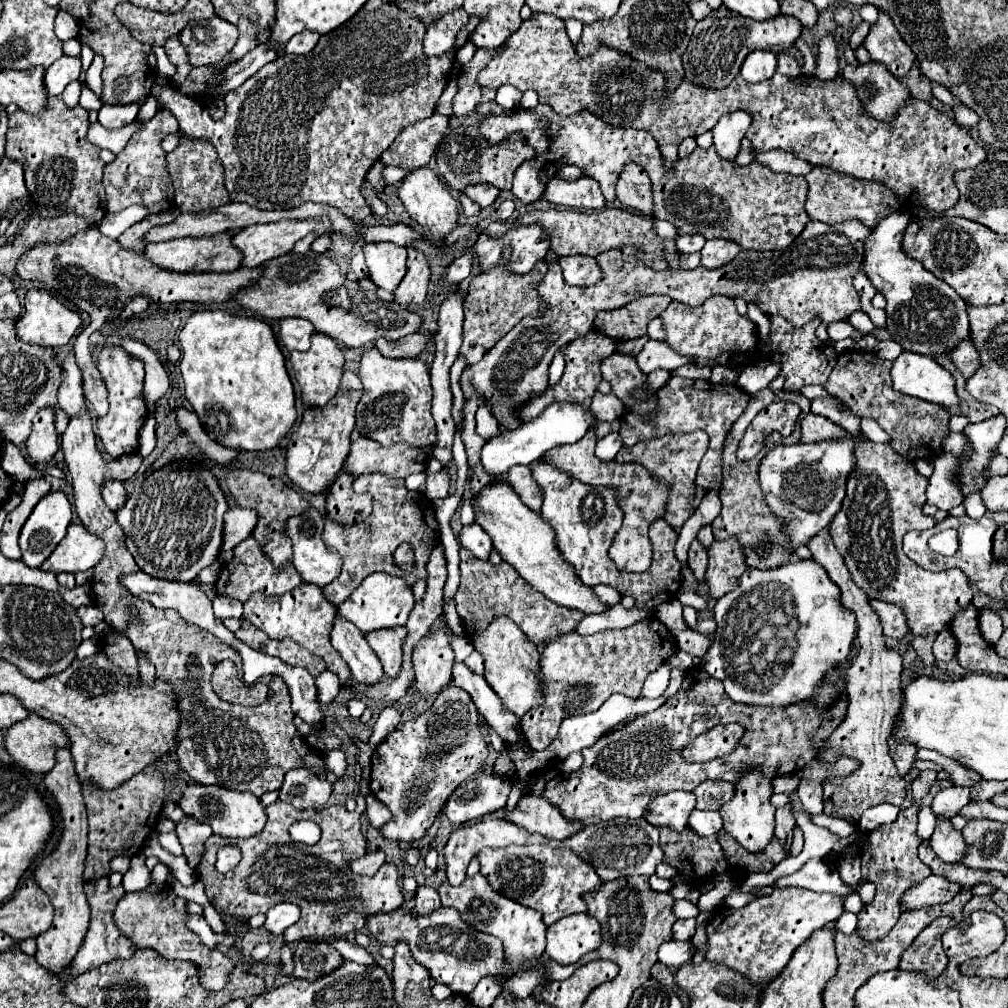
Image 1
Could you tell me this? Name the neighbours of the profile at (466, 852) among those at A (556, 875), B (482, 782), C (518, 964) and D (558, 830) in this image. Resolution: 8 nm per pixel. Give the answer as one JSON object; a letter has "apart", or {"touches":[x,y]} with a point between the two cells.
{"A":{"touches":[514,844]},"B":{"touches":[472,821]},"C":{"touches":[457,885]},"D":{"touches":[527,829]}}

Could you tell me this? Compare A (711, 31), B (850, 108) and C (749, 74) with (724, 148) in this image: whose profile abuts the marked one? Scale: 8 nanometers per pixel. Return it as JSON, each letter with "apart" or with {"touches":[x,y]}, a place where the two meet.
{"A":"apart","B":{"touches":[735,111]},"C":"apart"}

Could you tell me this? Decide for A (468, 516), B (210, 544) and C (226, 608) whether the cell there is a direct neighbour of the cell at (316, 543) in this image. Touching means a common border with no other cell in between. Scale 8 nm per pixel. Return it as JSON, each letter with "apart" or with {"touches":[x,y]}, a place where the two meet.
{"A":"apart","B":"apart","C":"apart"}

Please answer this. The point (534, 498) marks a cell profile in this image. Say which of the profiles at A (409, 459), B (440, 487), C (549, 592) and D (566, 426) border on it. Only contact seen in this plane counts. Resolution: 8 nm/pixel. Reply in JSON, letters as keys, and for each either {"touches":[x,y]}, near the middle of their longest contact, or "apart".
{"A":"apart","B":"apart","C":{"touches":[519,497]},"D":{"touches":[514,466]}}

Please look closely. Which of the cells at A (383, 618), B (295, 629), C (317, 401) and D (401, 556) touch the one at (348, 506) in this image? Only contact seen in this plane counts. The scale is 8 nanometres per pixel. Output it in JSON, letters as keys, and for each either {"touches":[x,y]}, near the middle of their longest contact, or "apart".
{"A":"apart","B":"apart","C":"apart","D":"apart"}

